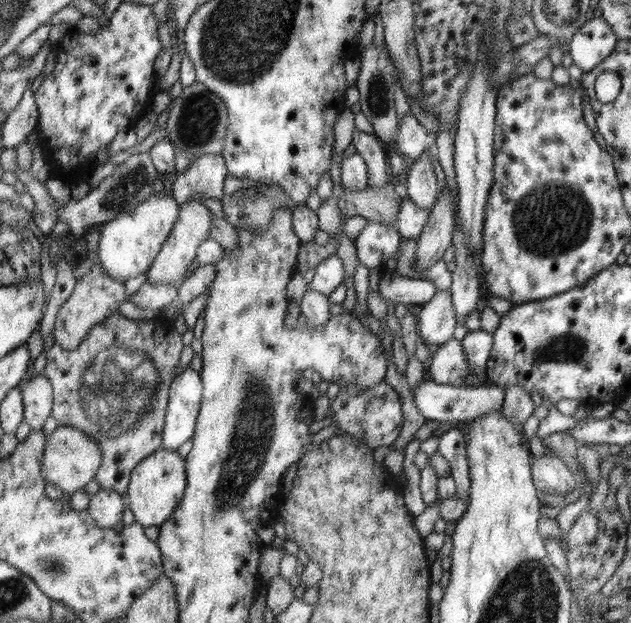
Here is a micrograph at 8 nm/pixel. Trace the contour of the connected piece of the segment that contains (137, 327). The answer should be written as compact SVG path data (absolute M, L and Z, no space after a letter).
M117 309L104 322L92 327L78 348L64 350L54 343L52 349L46 352L43 375L54 386L54 410L51 416L57 420L59 426L68 425L80 429L101 446L103 464L95 476L101 488L126 493L130 475L137 464L163 448L161 434L170 386L183 348L182 335L172 328L172 324L162 324L160 318L126 318Z

